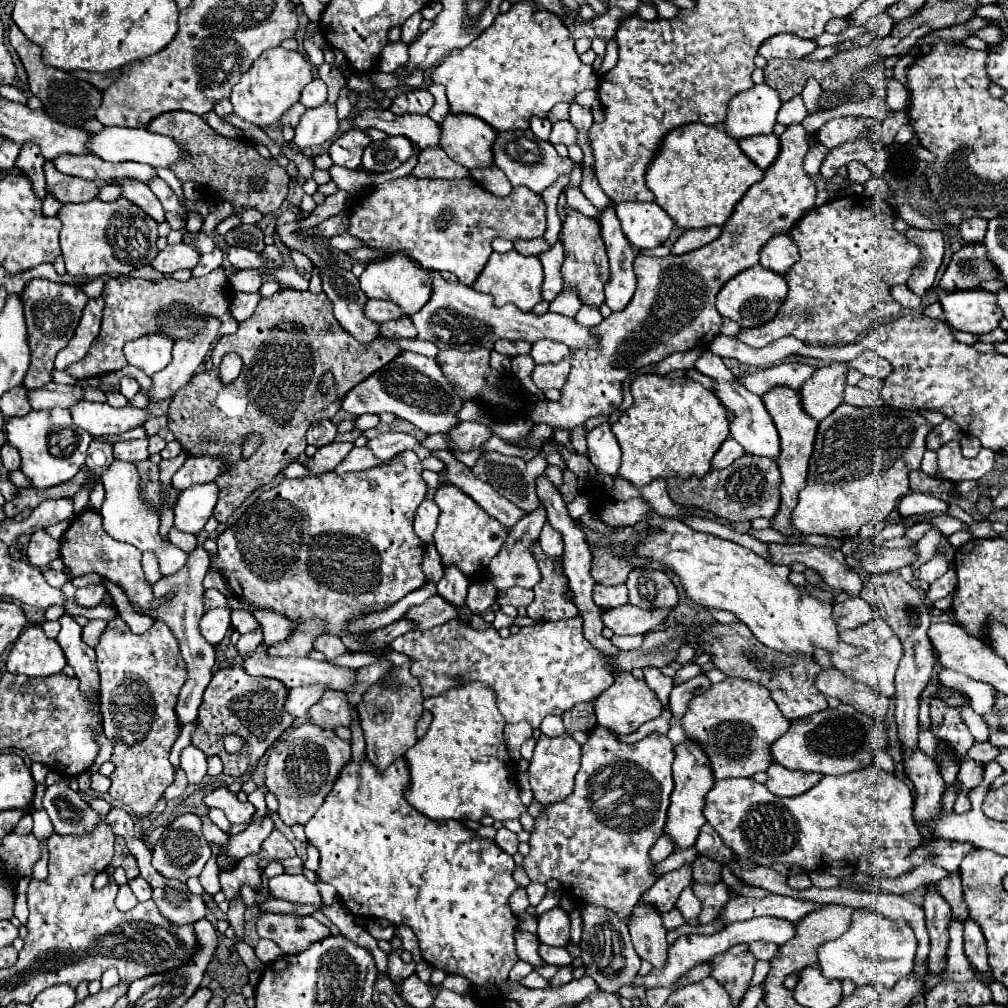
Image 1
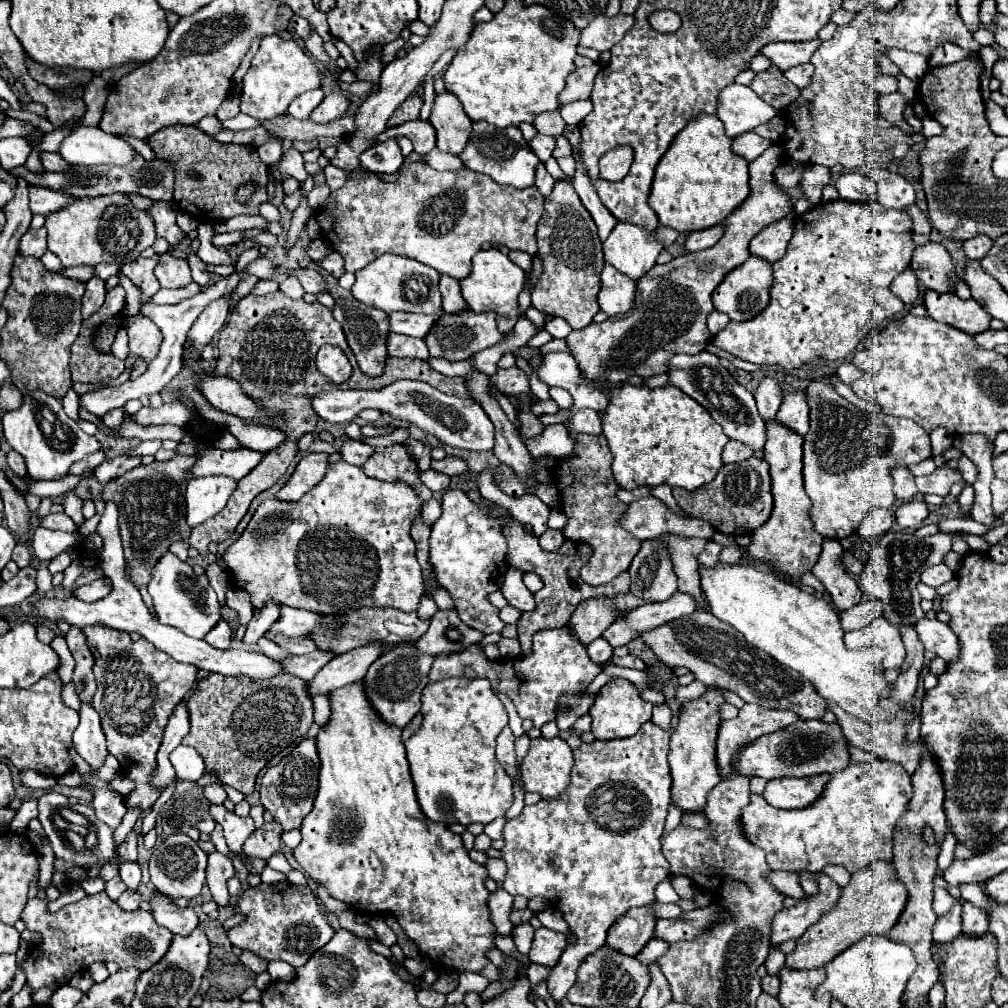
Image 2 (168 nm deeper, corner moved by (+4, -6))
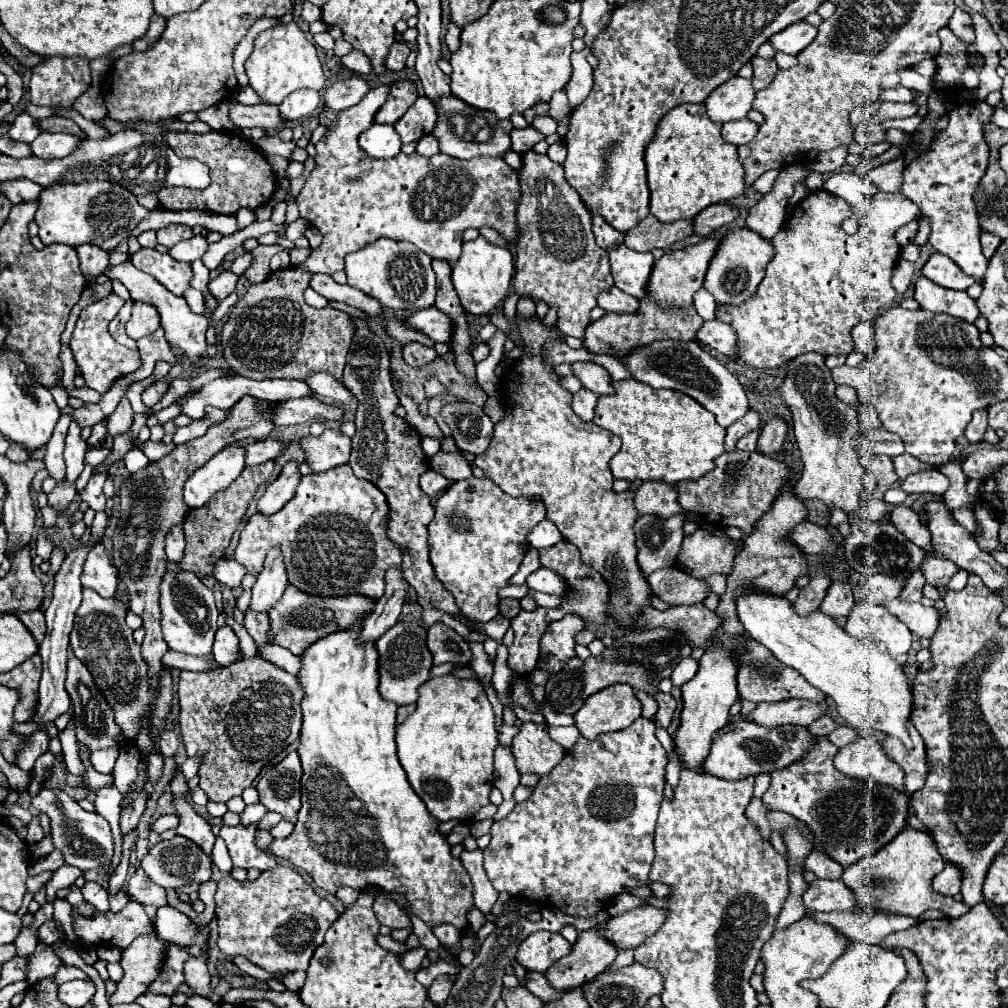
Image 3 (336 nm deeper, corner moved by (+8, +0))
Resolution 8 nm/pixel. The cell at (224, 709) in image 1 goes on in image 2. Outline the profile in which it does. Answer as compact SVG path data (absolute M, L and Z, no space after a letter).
M209 673L197 683L189 699L191 731L183 737L183 745L193 747L203 757L207 771L215 771L221 783L235 787L243 795L253 791L257 773L265 763L303 737L313 723L313 703L305 683L291 675L251 681L247 677Z

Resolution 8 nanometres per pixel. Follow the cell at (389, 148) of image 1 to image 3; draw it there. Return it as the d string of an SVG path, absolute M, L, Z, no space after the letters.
M373 123L359 135L359 145L367 155L375 159L389 159L401 151L401 139L393 125Z

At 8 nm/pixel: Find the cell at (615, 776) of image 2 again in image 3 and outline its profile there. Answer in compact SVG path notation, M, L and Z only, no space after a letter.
M639 717L627 729L599 735L595 741L581 737L563 761L541 777L527 801L517 803L509 817L493 823L491 843L483 851L483 867L493 887L553 909L571 907L567 915L593 917L599 909L609 907L625 887L645 885L655 857L653 831L663 801L665 765L667 753L655 737L651 719Z

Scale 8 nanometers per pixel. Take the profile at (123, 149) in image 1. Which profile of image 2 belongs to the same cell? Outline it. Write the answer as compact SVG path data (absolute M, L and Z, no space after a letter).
M77 127L63 139L59 153L65 161L71 161L71 165L127 165L137 157L137 151L125 139L105 133L99 127Z

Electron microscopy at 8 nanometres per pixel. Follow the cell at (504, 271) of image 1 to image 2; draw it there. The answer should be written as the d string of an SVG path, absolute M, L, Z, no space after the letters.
M487 249L473 257L473 269L467 279L461 281L461 293L467 305L473 311L493 311L497 313L497 325L501 331L513 329L513 325L519 319L519 293L525 285L525 271L515 265L507 255L503 255L499 249Z

